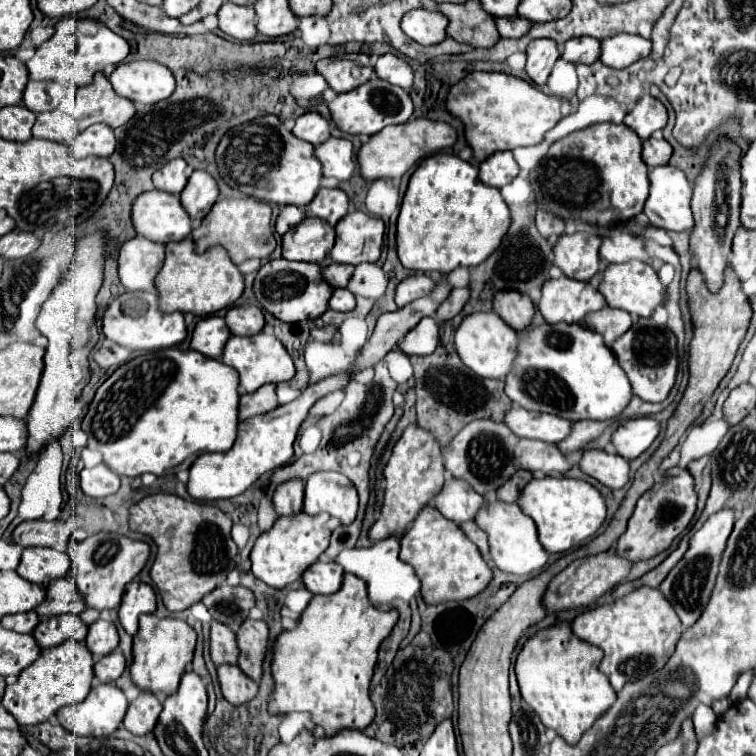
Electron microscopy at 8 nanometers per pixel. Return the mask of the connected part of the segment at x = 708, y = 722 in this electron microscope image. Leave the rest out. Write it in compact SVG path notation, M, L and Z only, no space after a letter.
M699 704L693 712L693 724L695 724L695 732L697 732L697 738L705 736L705 732L711 732L713 730L713 720L717 720L715 712L707 706L707 704Z

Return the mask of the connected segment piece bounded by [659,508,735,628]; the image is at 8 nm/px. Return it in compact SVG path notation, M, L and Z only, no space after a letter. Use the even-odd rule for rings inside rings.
M723 508L717 514L713 514L703 524L703 528L691 536L689 550L677 562L677 566L669 572L669 576L661 582L659 592L669 600L669 604L681 618L683 628L691 628L701 618L701 614L711 598L711 592L713 592L715 580L717 580L717 572L719 572L719 564L721 564L721 556L725 552L729 534L733 530L733 522L735 522L733 514L735 514L735 510L729 510L729 508Z

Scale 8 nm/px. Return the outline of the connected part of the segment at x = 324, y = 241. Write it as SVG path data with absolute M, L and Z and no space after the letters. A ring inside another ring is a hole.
M303 218L283 234L283 258L321 264L335 244L335 228L325 220Z

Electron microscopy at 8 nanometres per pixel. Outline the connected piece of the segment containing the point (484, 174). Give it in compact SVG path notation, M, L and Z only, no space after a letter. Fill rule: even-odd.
M495 152L479 166L479 180L487 186L503 188L519 174L519 164L511 152Z

